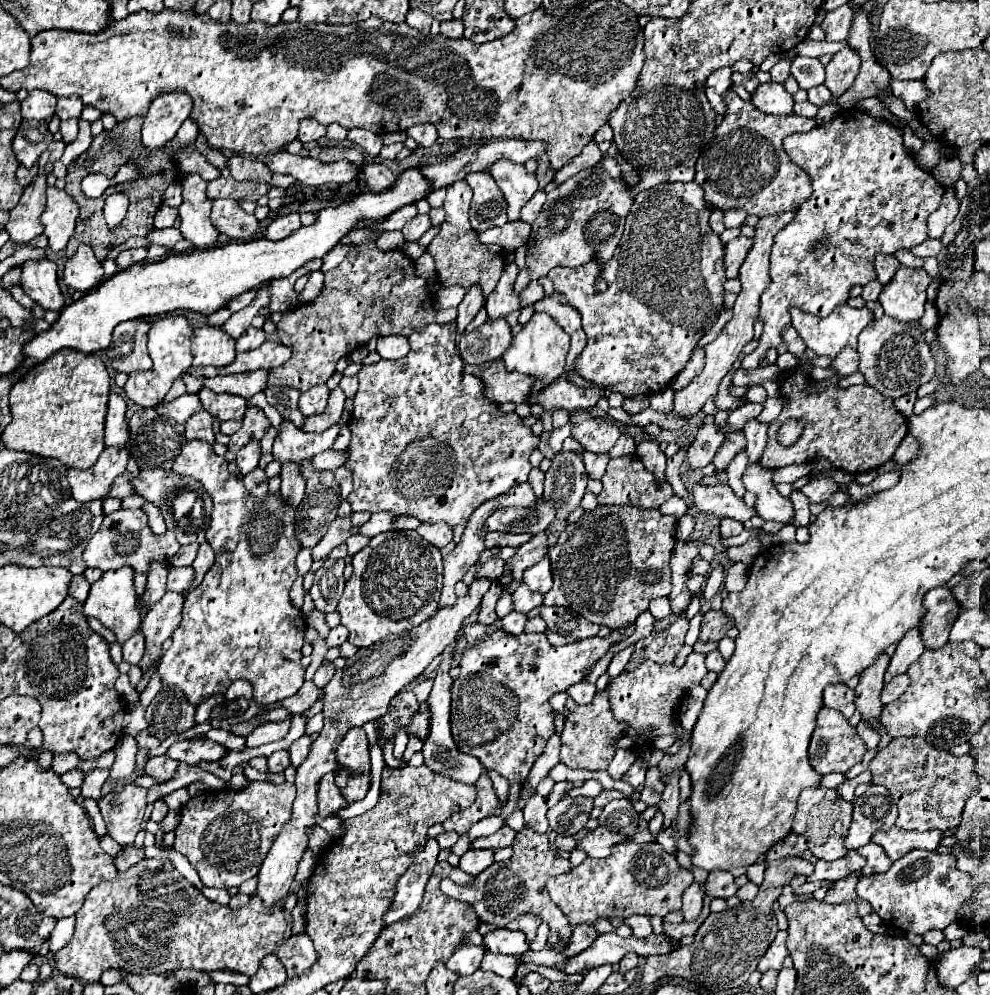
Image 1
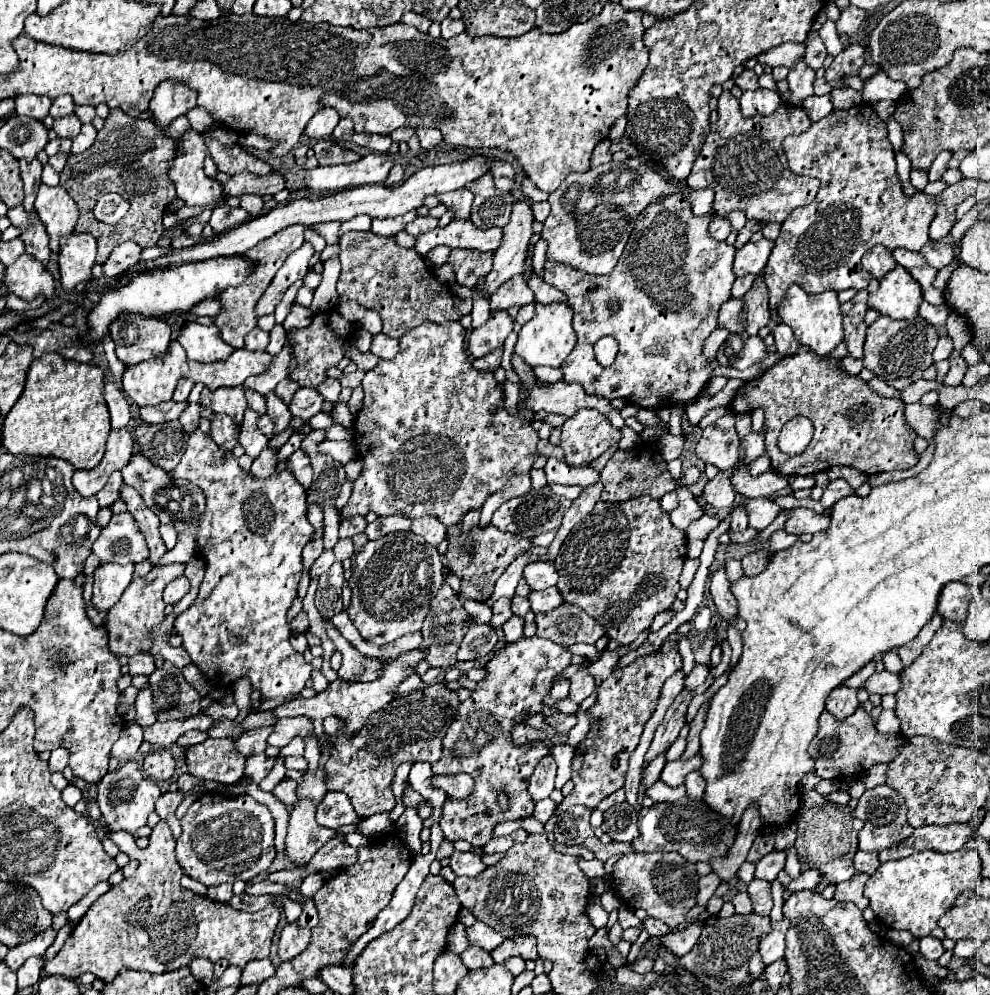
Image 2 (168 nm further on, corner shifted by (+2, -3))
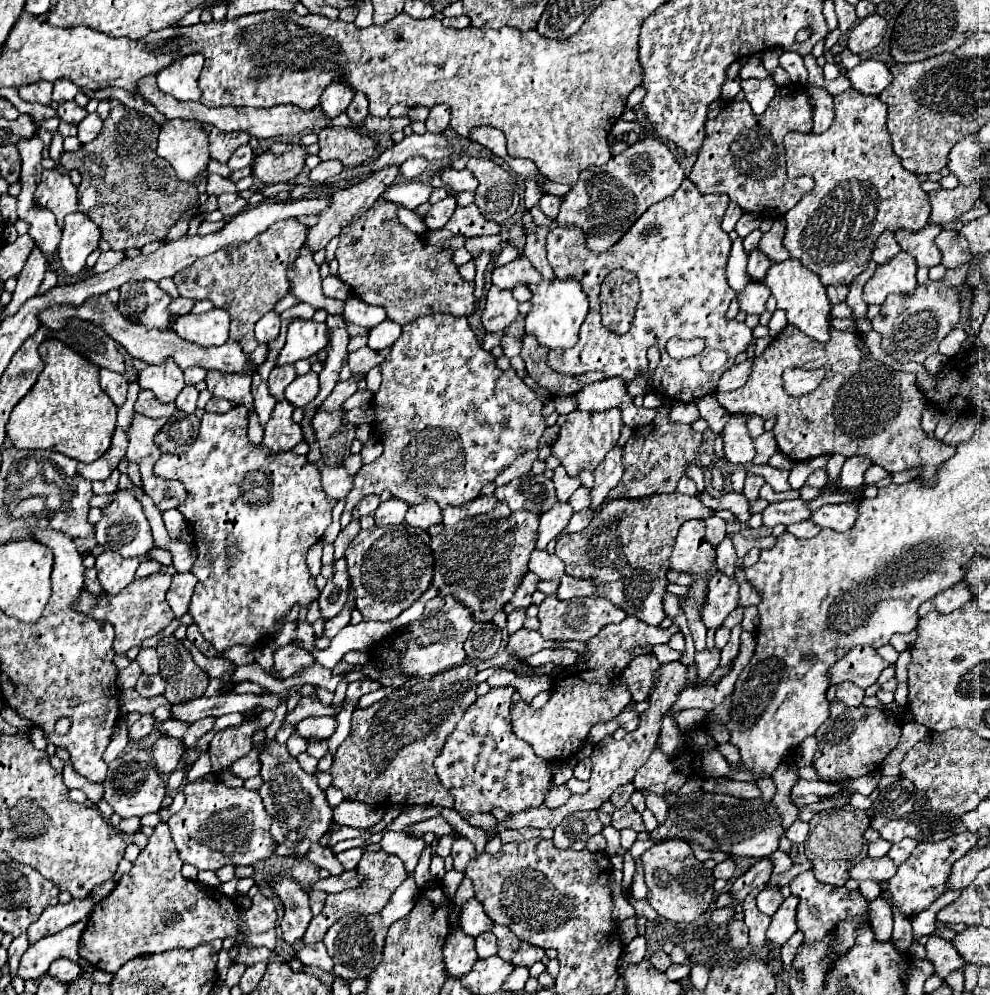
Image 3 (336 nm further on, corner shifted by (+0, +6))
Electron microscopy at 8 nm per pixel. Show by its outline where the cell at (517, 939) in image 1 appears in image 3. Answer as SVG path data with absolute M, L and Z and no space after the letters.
M468 901L460 913L460 925L462 925L462 931L470 937L478 937L480 933L486 933L486 931L492 931L492 925L494 921L484 913L484 909L480 907L478 901Z

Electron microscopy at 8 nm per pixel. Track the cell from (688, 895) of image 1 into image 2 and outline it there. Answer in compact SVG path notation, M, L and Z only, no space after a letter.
M712 872L712 874L708 874L708 876L702 876L700 878L700 892L698 892L698 904L706 904L712 896L714 896L714 892L716 892L716 888L720 886L720 878Z

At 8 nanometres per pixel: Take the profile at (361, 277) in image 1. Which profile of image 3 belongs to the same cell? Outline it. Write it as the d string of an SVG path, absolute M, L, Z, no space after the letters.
M376 201L366 215L348 223L340 233L340 245L336 249L336 259L340 263L338 277L352 287L352 293L370 305L380 305L386 309L388 319L398 325L406 325L422 315L450 313L454 317L472 315L476 309L474 281L464 281L452 263L452 251L442 251L440 247L430 247L422 243L418 233L398 223L396 205L390 201Z

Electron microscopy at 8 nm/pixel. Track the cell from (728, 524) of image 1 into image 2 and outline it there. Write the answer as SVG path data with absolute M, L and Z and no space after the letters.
M742 502L738 508L734 508L730 528L732 528L732 532L738 532L738 530L746 530L746 528L748 528L748 512L746 512L746 502Z

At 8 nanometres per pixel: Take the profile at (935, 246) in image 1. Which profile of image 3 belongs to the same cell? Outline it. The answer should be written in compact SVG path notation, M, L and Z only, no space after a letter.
M942 229L936 237L936 245L942 251L942 265L946 269L960 267L962 263L974 263L972 255L968 255L968 241L958 235L958 231Z

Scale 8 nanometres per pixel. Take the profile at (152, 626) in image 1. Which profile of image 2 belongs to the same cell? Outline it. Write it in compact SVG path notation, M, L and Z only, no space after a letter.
M144 688L140 690L136 700L136 724L146 730L154 722L156 722L156 708L152 704L152 694L150 694L150 688Z

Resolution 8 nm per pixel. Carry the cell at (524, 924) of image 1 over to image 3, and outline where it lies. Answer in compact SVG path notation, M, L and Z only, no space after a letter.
M494 925L492 933L496 935L498 955L502 959L510 961L512 965L526 965L526 967L530 967L530 965L534 965L536 961L540 961L544 957L544 949L520 941L516 935L512 935L512 931L508 931L508 927Z

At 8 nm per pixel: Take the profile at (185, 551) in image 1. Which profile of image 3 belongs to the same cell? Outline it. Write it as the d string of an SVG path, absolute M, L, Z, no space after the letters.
M158 571L152 573L148 577L142 579L134 579L124 591L120 591L120 595L108 595L104 593L100 599L92 597L88 591L84 591L84 595L80 597L76 609L80 613L92 615L98 621L106 621L114 627L116 631L116 639L114 639L114 651L116 653L126 653L130 647L140 647L144 639L160 633L164 627L170 625L170 621L174 619L172 609L168 607L164 595L170 587L170 579L172 575L166 571Z

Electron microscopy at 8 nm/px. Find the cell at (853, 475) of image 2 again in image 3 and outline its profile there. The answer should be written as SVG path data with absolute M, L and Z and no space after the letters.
M872 465L872 467L866 469L866 473L864 473L864 483L866 483L866 485L870 485L870 483L878 483L878 481L884 479L886 475L888 475L886 469L882 469L880 465Z

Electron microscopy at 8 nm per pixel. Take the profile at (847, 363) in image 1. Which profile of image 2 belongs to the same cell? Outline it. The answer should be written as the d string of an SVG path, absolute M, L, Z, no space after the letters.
M870 280L868 288L860 290L854 298L852 298L852 310L844 316L844 340L848 344L848 352L854 358L862 358L862 346L866 340L866 324L864 324L864 314L868 310L866 300L868 296L874 292L874 288L878 288L878 280Z

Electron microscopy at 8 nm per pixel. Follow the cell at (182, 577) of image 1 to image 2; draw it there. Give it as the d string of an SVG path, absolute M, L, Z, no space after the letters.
M180 576L176 580L172 580L166 590L164 590L164 602L166 604L176 604L184 598L184 594L190 590L190 582L186 576Z

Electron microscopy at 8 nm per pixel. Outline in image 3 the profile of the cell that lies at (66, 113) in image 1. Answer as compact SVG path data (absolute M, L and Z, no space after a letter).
M60 79L54 83L54 101L64 103L64 101L74 101L78 93L78 87L70 79Z

